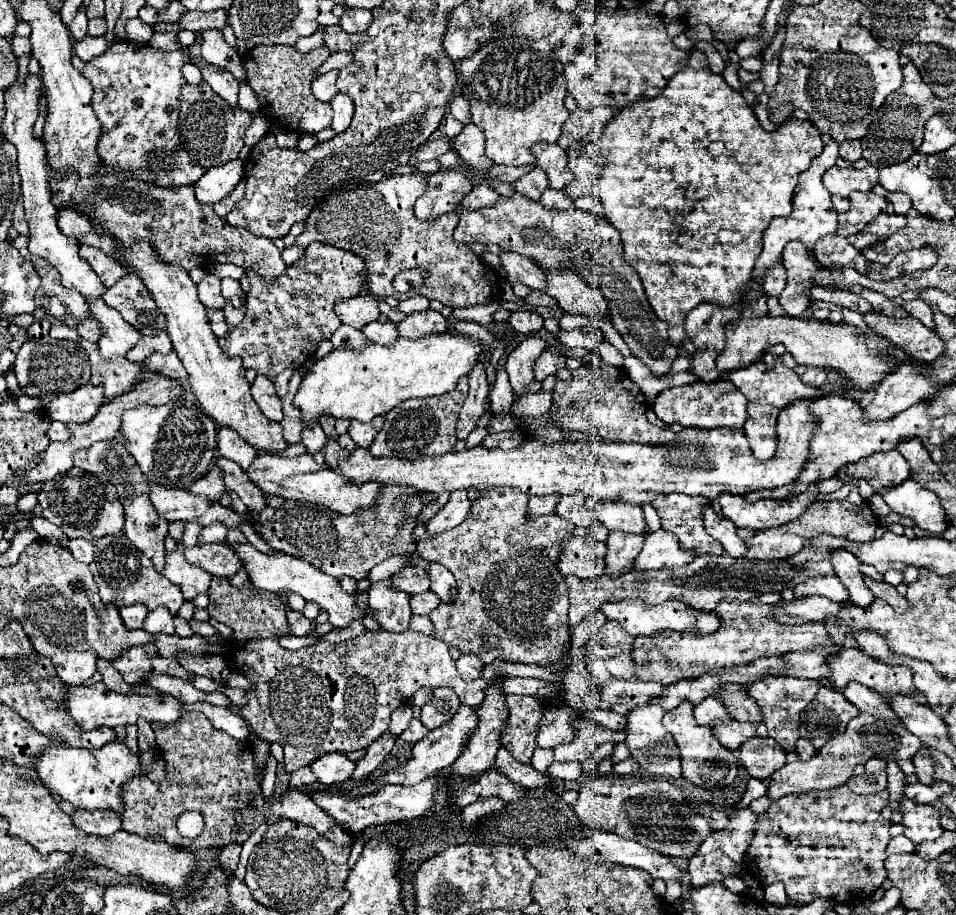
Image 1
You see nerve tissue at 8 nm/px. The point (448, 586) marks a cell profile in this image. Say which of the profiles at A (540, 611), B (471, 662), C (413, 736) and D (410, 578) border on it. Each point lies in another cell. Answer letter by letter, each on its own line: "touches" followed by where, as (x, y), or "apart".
A: touches (452, 575)
B: apart
C: apart
D: touches (428, 577)

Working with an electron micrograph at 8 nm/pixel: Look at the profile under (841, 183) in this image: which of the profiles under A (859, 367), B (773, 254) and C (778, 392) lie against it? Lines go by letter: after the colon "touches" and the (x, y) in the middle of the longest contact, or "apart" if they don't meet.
A: apart
B: touches (822, 180)
C: apart

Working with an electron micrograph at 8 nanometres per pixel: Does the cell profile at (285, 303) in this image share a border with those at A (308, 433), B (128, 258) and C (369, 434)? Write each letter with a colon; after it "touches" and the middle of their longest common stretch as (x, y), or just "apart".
A: apart
B: touches (231, 356)
C: apart

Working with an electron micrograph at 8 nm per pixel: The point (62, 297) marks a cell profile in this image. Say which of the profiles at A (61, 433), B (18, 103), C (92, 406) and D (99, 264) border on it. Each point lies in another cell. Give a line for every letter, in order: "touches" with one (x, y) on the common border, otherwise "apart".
A: apart
B: touches (57, 272)
C: apart
D: apart

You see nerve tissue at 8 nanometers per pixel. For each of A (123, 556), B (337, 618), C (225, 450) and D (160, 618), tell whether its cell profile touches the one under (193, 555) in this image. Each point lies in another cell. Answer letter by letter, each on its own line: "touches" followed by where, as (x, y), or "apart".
A: apart
B: touches (235, 556)
C: apart
D: apart

